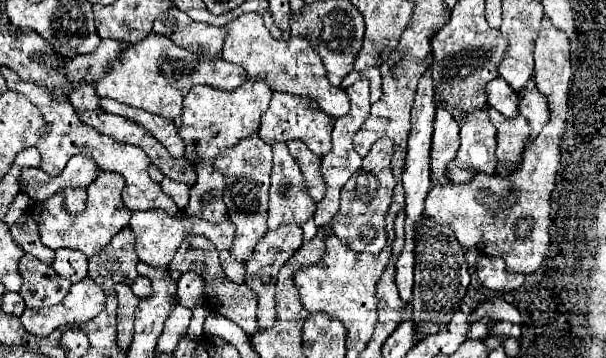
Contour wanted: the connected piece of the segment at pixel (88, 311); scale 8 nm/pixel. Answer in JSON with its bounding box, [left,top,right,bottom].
[21,276,105,336]

